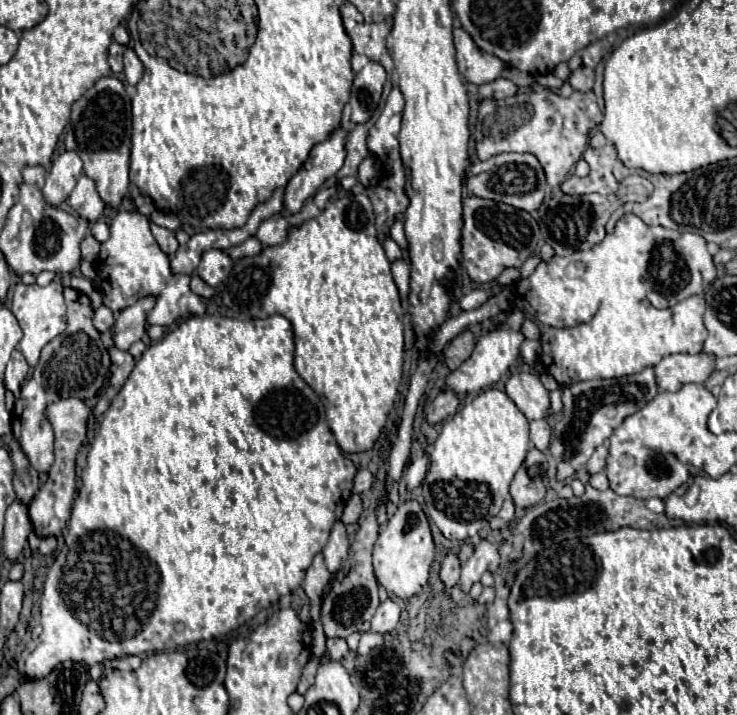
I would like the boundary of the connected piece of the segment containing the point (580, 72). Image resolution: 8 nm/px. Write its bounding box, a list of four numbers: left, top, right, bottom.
[569,66,595,92]

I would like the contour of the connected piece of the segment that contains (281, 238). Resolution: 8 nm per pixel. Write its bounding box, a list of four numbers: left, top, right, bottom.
[255,216,293,246]

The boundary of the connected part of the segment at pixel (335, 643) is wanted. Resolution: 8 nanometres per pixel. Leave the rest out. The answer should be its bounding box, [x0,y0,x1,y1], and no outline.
[327,638,349,660]

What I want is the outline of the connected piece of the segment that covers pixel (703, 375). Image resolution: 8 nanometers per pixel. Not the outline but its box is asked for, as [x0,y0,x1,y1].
[655,354,715,392]

